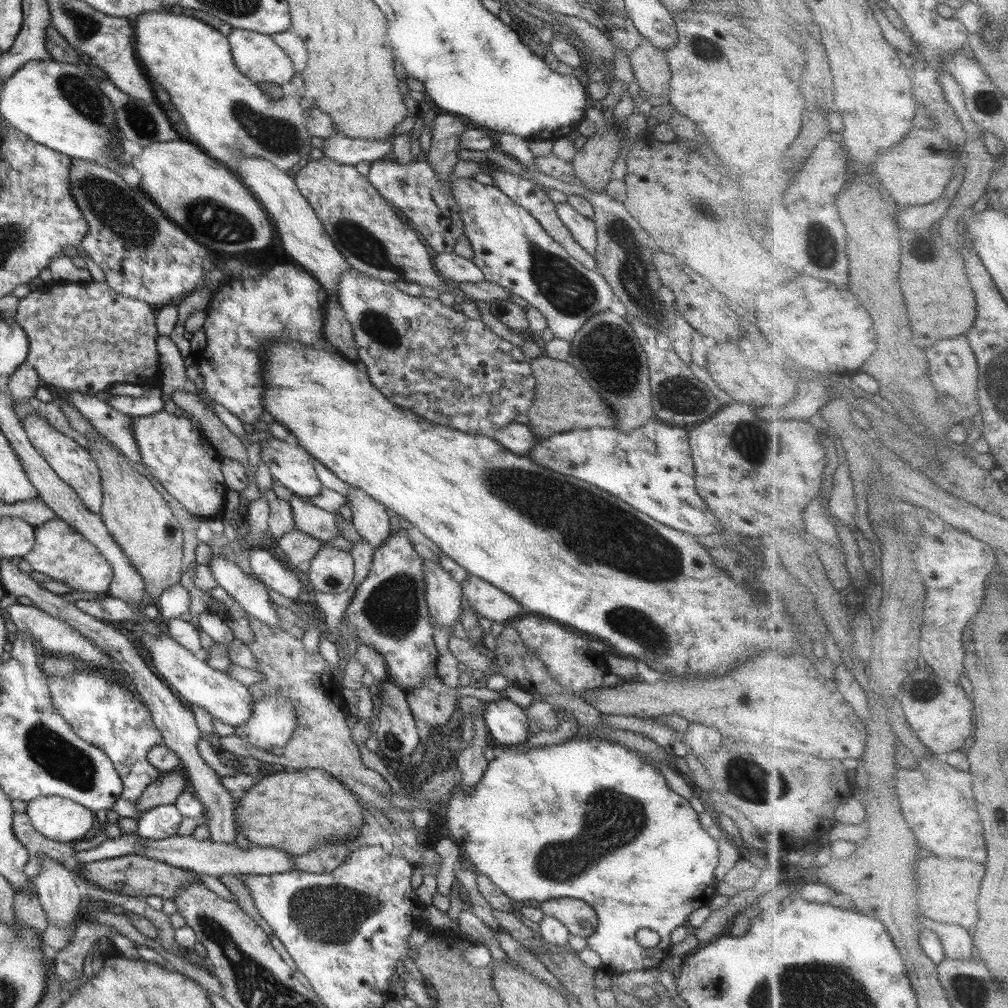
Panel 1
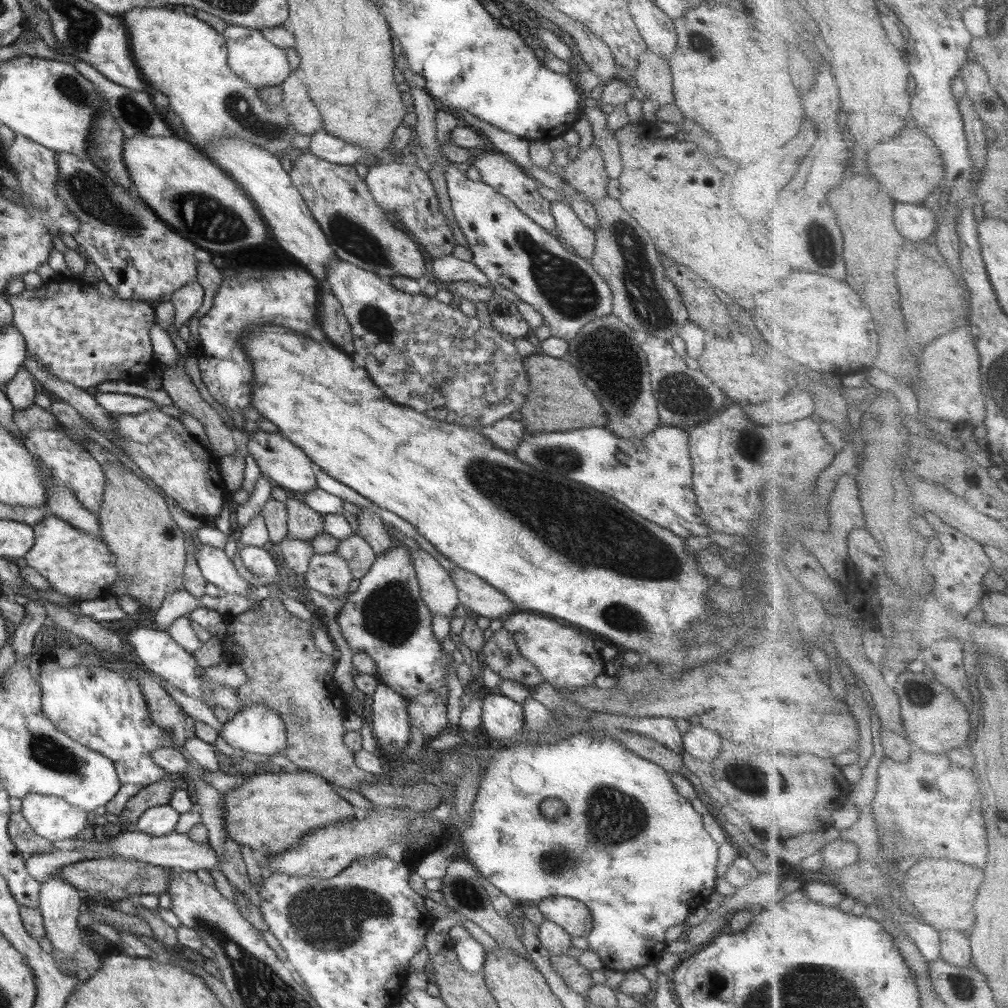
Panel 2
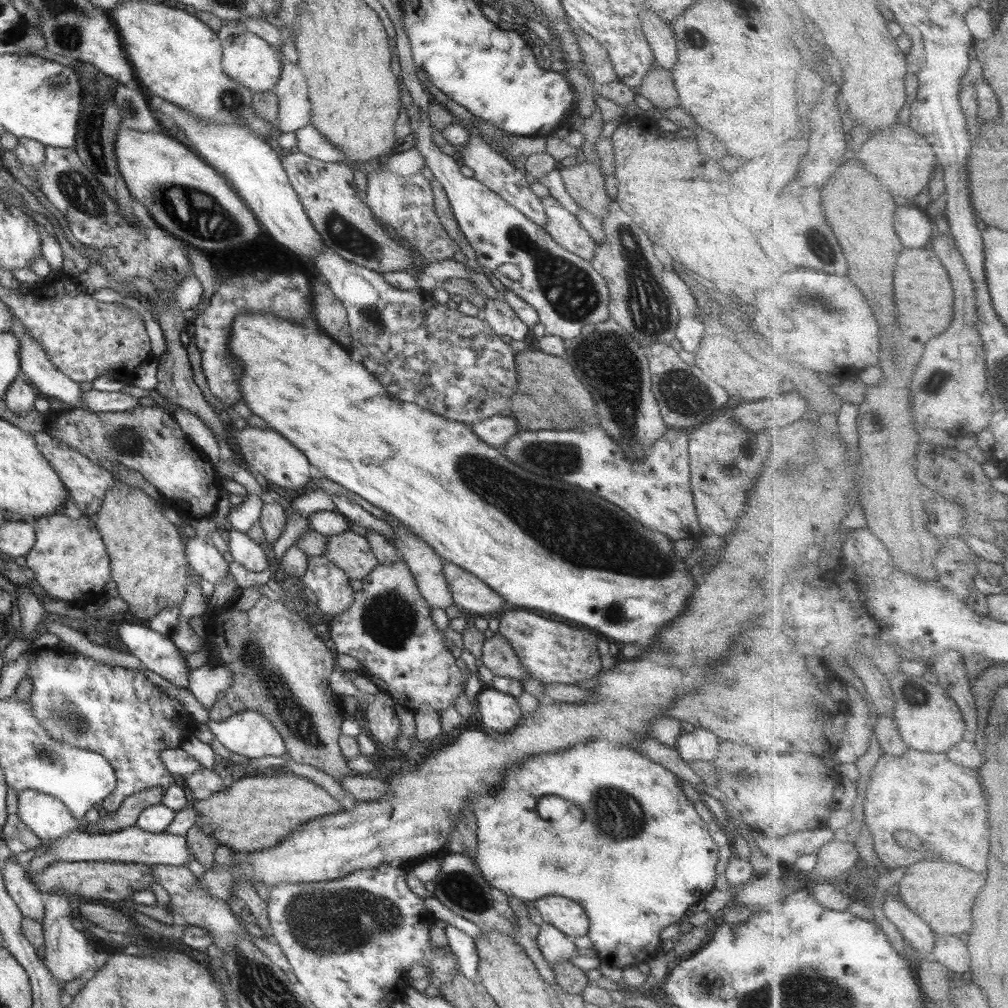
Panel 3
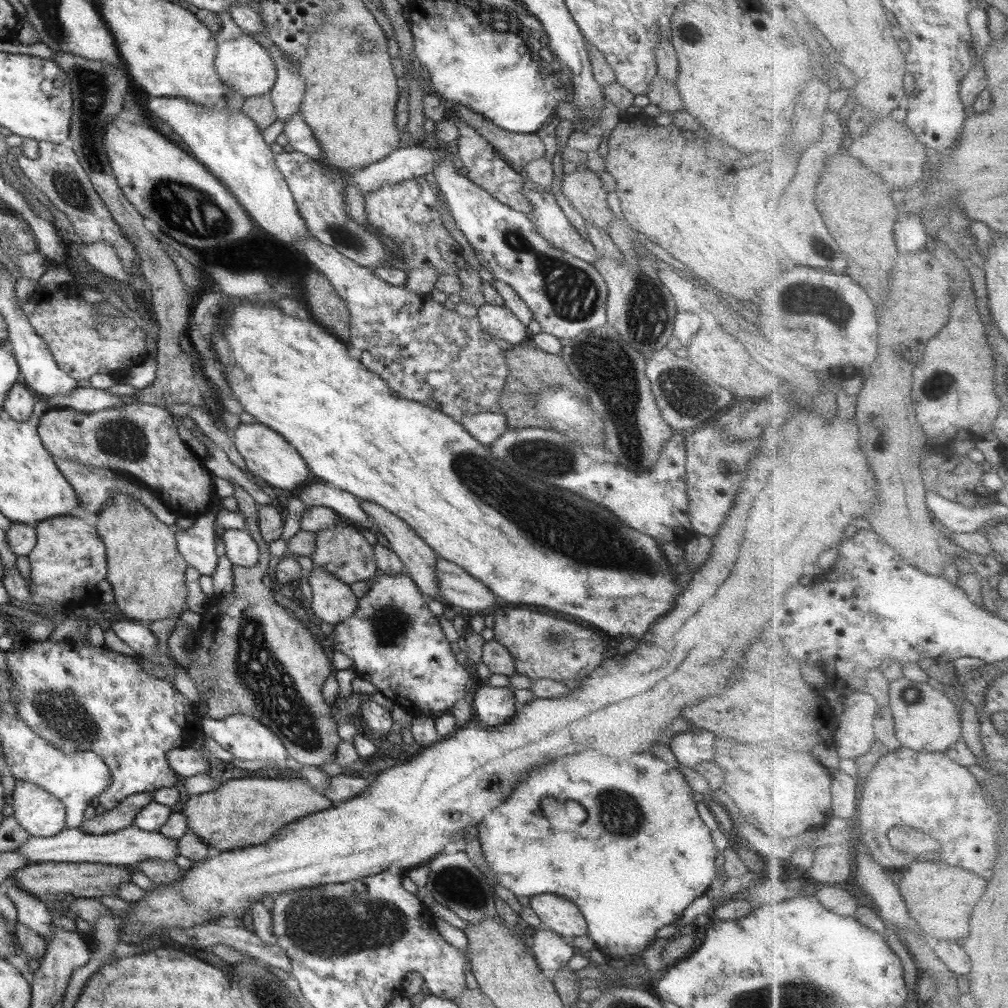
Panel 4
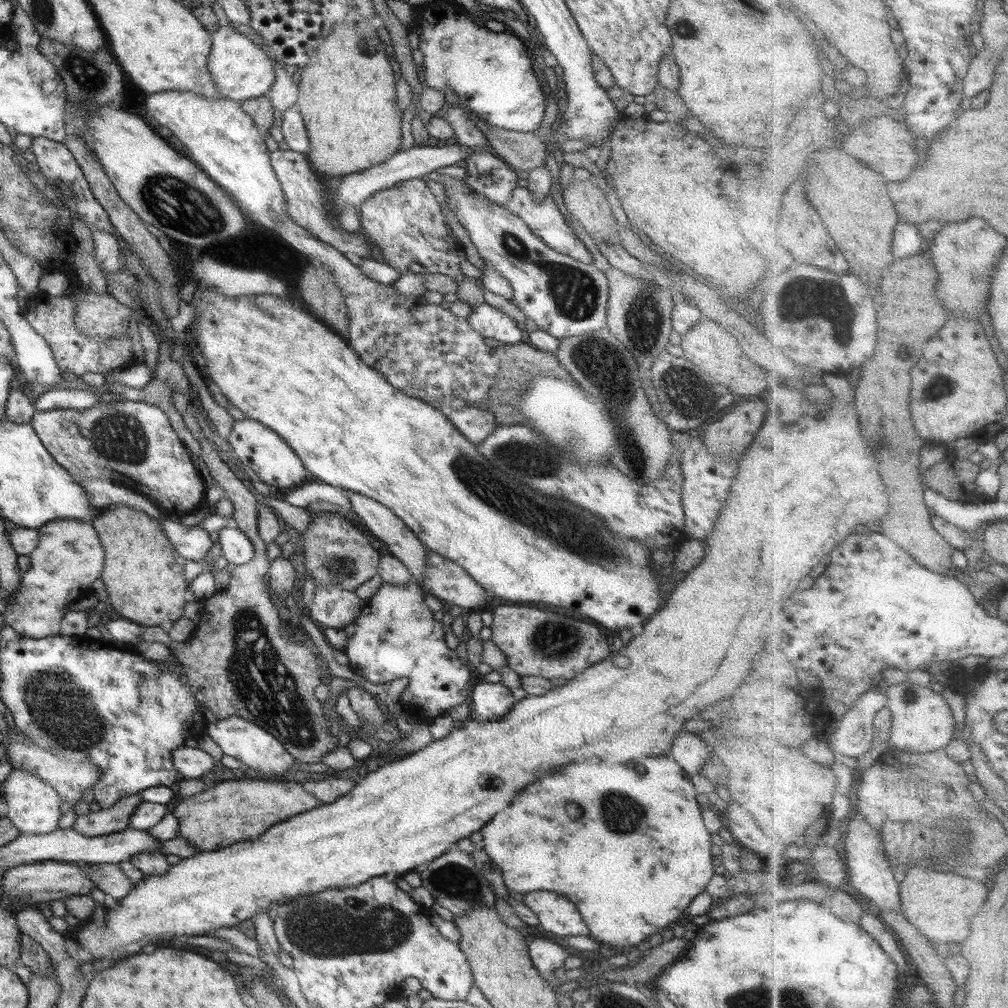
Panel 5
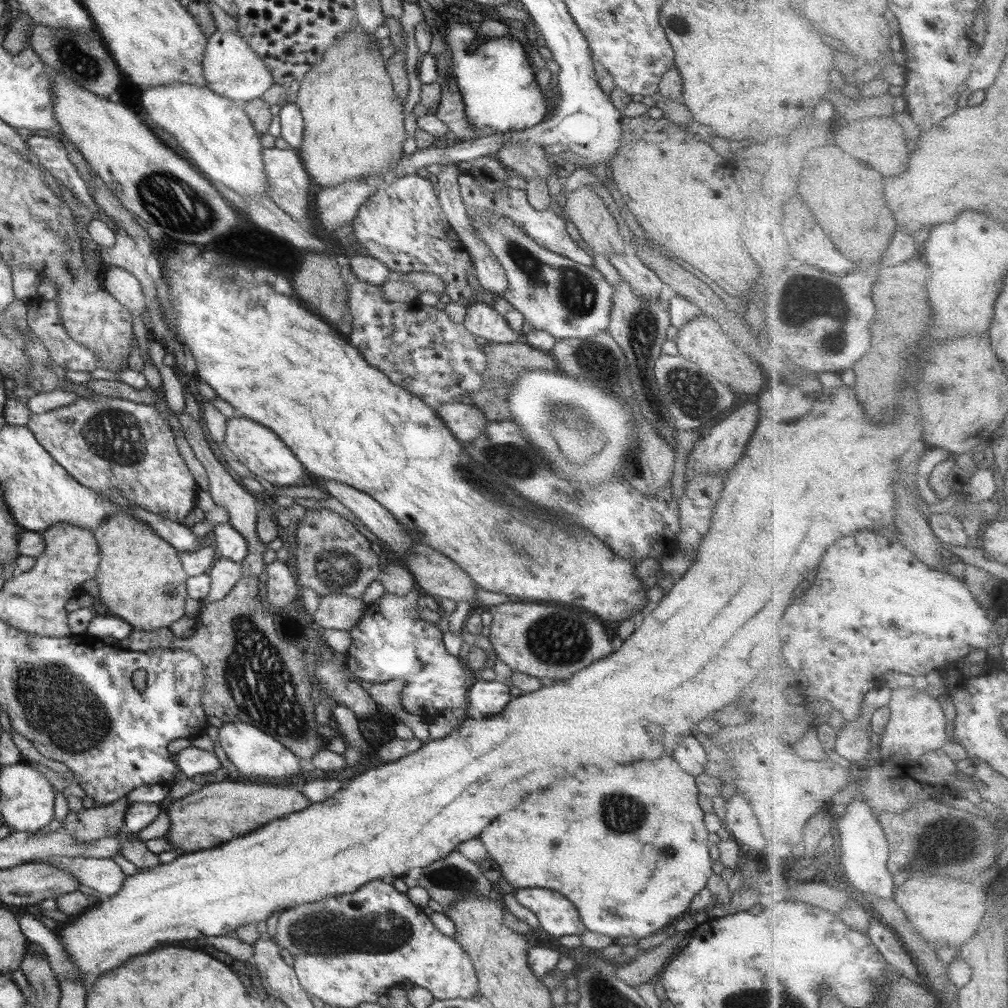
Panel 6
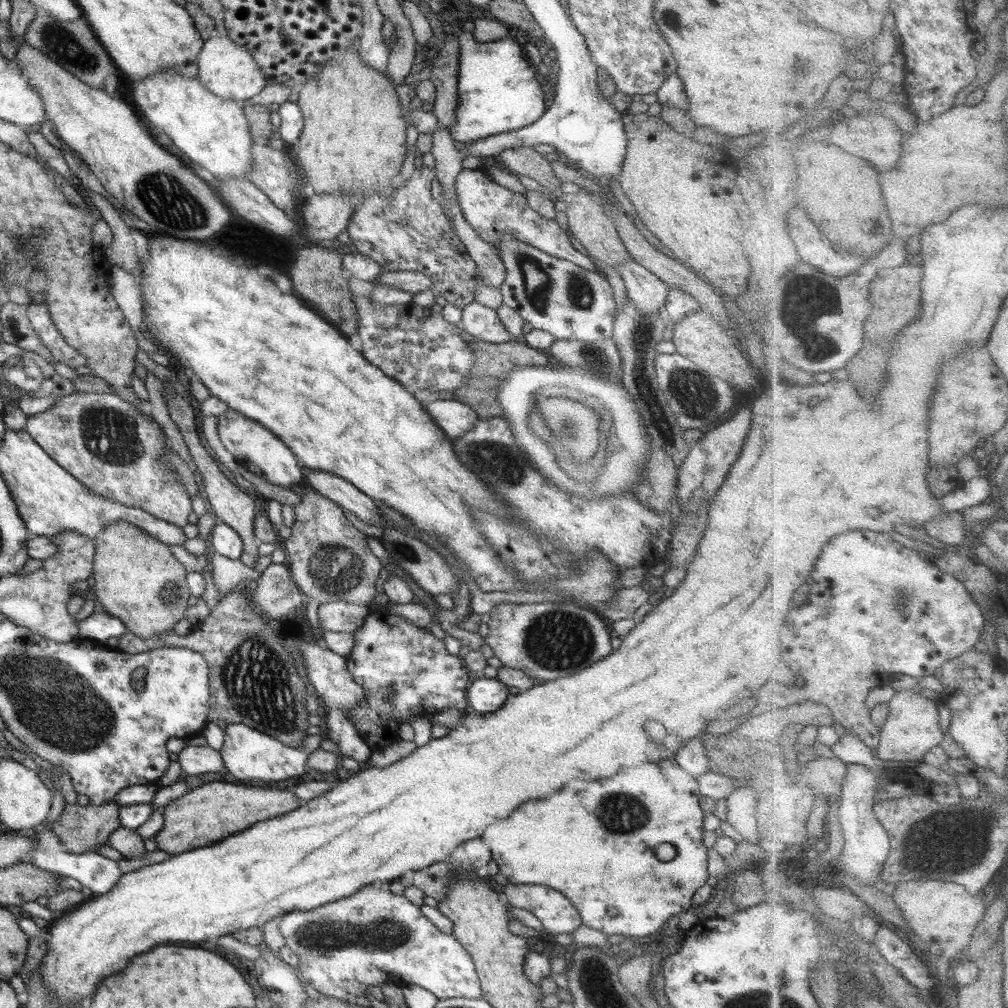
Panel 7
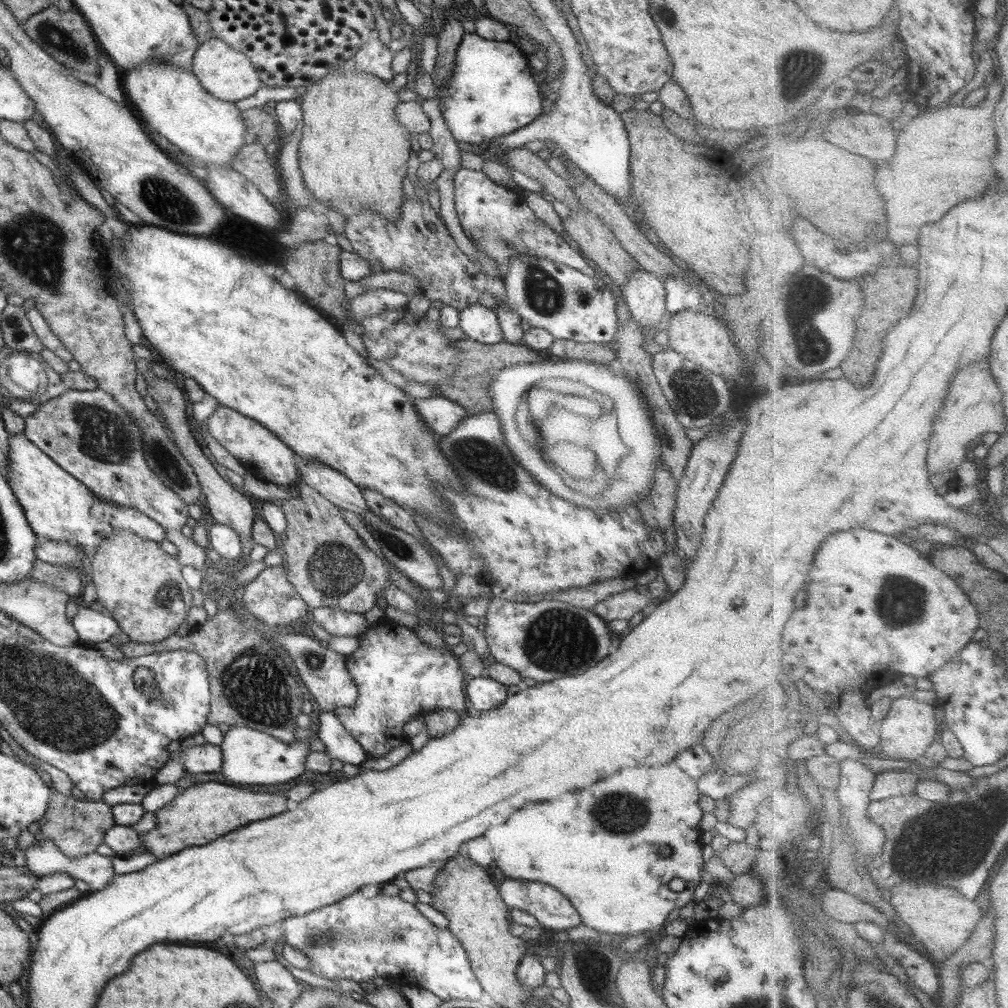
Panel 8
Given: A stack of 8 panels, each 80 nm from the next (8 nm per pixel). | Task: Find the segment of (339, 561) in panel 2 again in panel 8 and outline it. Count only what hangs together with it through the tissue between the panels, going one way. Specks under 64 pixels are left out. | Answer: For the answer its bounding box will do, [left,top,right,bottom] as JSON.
[312,606,369,638]

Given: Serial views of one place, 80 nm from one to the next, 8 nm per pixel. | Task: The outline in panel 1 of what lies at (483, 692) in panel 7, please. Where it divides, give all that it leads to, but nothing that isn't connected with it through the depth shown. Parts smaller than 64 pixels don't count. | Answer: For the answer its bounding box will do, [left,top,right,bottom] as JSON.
[482,699,532,747]

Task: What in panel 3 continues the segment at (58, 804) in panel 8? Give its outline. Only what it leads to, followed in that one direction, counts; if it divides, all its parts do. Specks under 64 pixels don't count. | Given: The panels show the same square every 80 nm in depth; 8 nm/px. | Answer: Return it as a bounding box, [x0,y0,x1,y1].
[89,787,164,833]

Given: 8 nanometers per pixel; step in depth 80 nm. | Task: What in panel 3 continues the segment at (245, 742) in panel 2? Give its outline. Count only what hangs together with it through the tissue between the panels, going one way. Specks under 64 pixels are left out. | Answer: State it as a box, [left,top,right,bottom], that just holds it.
[205,711,287,758]

